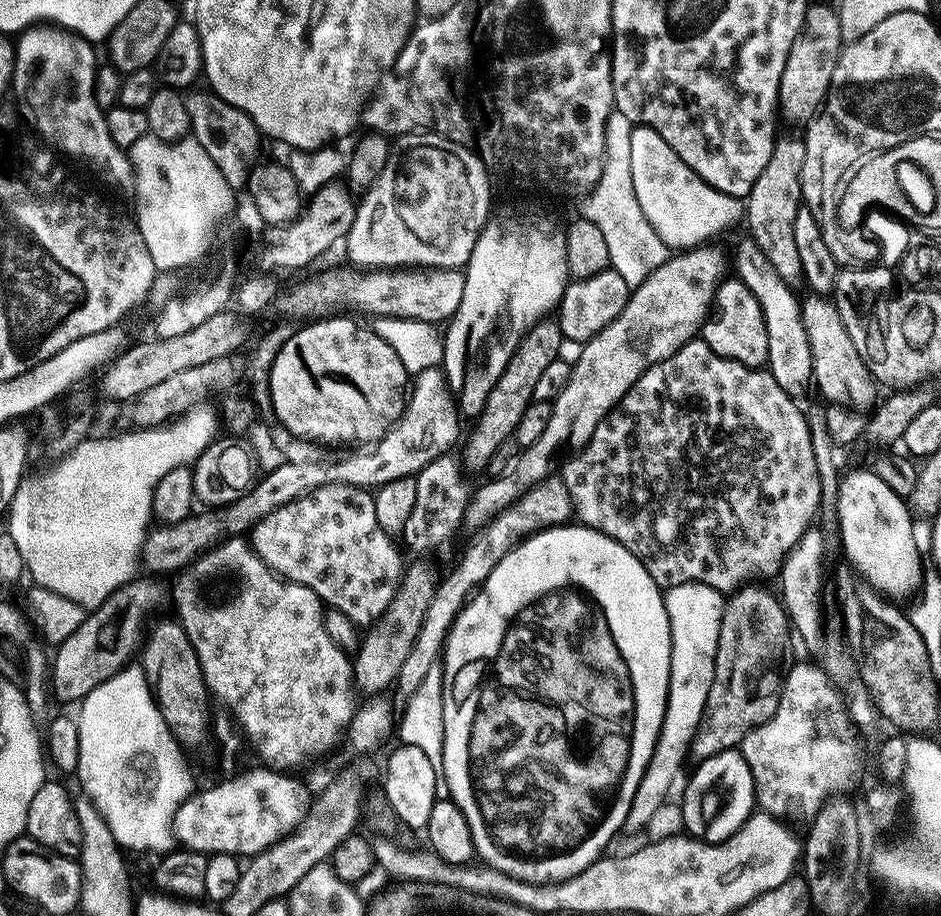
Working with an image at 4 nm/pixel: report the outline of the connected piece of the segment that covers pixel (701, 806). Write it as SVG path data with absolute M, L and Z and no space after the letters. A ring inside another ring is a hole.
M729 750L701 760L695 767L696 773L684 788L683 827L687 835L705 844L720 844L733 836L754 811L756 791L750 766L746 766L739 751Z

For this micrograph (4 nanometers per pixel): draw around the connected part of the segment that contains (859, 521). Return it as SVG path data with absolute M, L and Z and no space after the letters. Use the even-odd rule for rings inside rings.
M846 471L839 477L837 514L840 543L847 563L867 580L871 588L888 598L915 593L921 587L922 553L916 549L912 533L913 515L905 497L894 494L878 474Z

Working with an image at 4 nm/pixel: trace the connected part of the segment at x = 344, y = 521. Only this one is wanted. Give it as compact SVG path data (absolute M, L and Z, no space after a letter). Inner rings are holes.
M323 484L307 496L291 500L286 506L273 508L266 518L258 521L250 533L251 551L277 576L314 590L314 594L327 607L337 608L342 614L360 612L360 584L364 584L364 572L368 572L368 524L372 524L372 498L373 493L366 488Z

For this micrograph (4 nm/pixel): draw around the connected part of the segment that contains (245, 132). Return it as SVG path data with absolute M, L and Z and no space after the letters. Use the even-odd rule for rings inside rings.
M211 90L196 91L189 91L186 96L186 110L192 123L191 135L200 143L202 150L210 154L214 166L222 170L222 178L226 178L232 189L243 189L248 182L248 169L257 163L256 151L260 148L262 133L241 108L230 106L230 102Z

